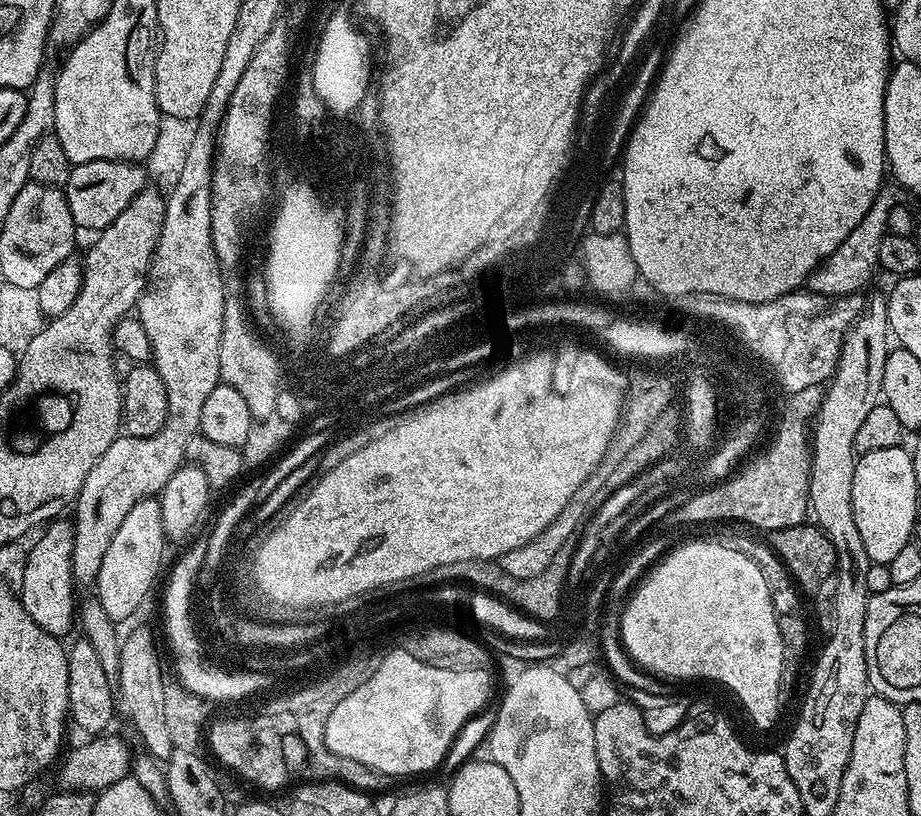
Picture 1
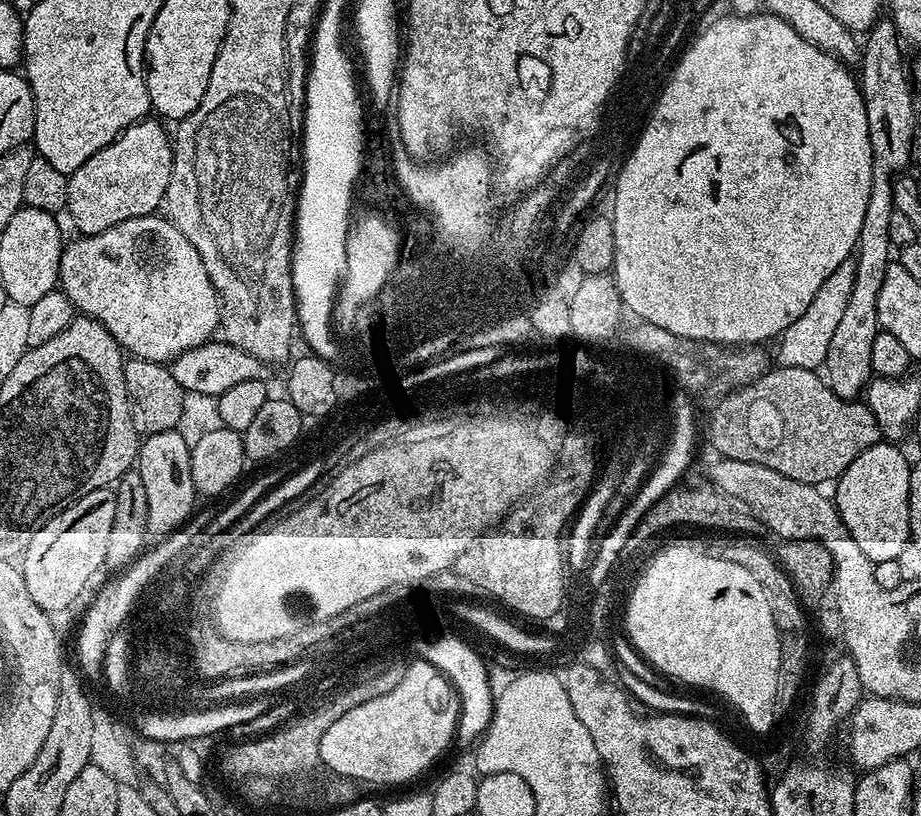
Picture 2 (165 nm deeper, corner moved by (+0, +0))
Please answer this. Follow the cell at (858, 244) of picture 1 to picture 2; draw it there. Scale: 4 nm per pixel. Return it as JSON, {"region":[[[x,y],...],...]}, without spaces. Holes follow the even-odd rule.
{"region":[[[849,258],[846,262],[842,262],[842,265],[826,278],[826,282],[823,283],[818,293],[814,294],[814,299],[803,316],[781,333],[778,340],[780,346],[777,360],[781,367],[798,366],[800,369],[812,371],[823,367],[826,353],[830,348],[831,337],[843,317],[843,311],[846,310],[847,299],[850,298],[850,292],[853,289],[855,273],[855,259]]]}

